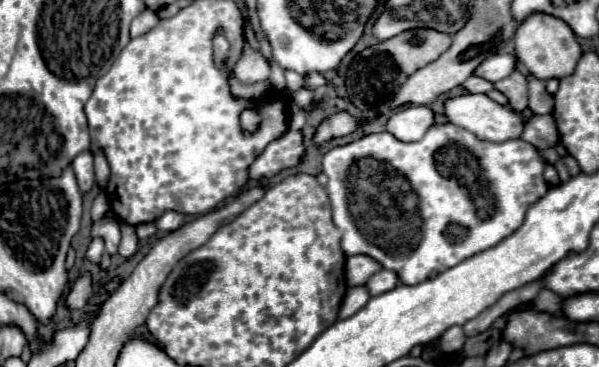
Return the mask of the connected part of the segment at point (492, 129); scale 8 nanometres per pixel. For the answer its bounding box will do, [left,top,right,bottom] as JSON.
[444,93,524,143]

